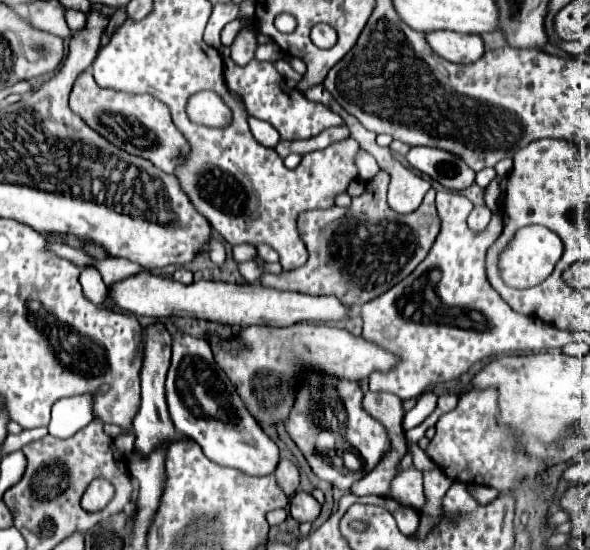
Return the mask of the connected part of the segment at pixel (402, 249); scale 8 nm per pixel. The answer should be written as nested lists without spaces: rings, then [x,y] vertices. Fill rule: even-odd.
[[[379,170],[365,182],[365,192],[351,198],[349,208],[331,206],[329,210],[303,212],[299,222],[305,222],[305,240],[311,242],[309,262],[289,272],[283,270],[281,274],[265,272],[257,282],[261,286],[309,296],[337,296],[349,308],[357,308],[369,302],[369,298],[377,298],[391,290],[427,256],[439,234],[439,218],[433,188],[425,194],[421,208],[411,214],[395,214],[387,204],[387,186],[389,174]]]

